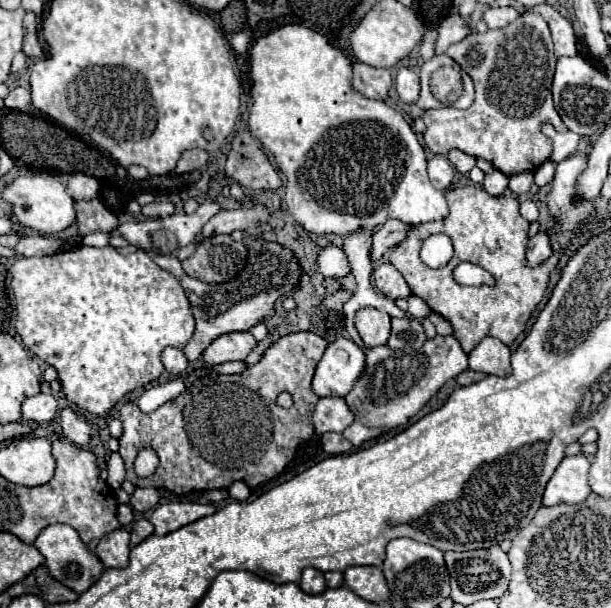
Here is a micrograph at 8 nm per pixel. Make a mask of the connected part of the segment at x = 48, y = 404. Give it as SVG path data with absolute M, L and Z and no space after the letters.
M38 393L28 397L22 403L22 417L26 421L52 421L56 417L56 399L54 395Z

